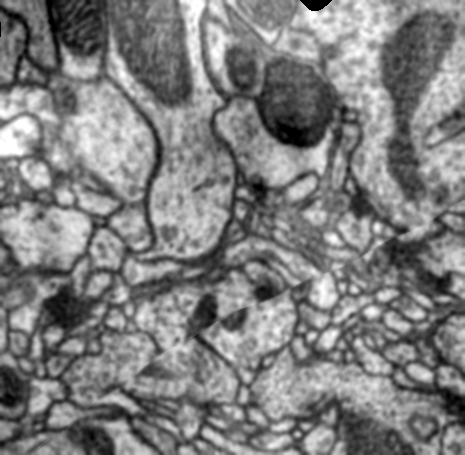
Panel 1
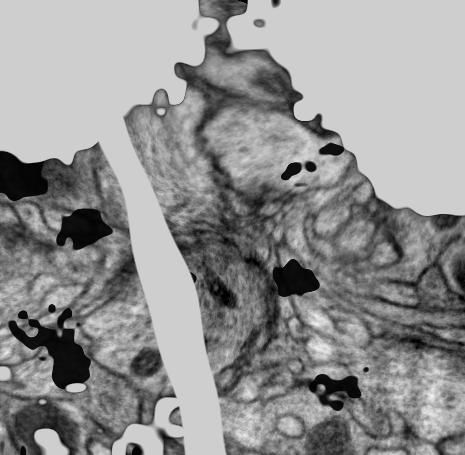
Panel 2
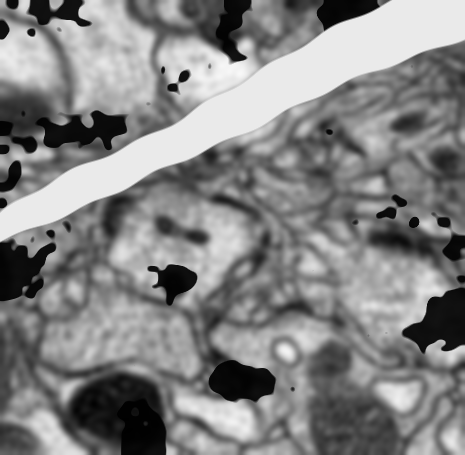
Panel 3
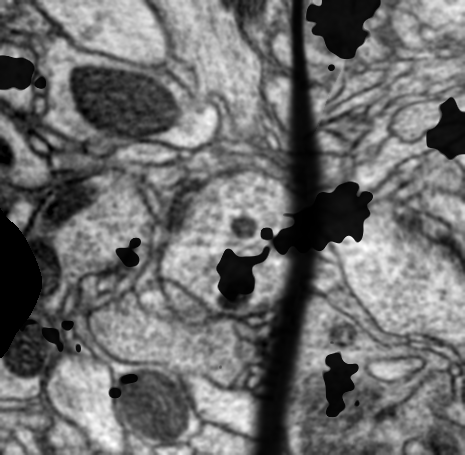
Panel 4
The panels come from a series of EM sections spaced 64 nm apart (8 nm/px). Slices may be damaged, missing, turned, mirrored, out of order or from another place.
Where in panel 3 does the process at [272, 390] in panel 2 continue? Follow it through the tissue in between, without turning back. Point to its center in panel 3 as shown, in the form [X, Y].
[258, 318]

